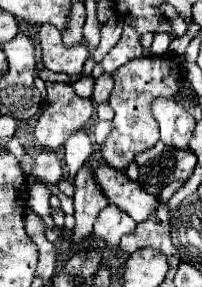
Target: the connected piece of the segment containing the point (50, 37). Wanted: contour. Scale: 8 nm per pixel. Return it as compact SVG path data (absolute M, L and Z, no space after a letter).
M41 25L39 41L43 49L43 67L55 73L67 73L79 77L83 73L83 63L89 53L85 45L75 45L75 49L63 49L61 33L53 25Z

